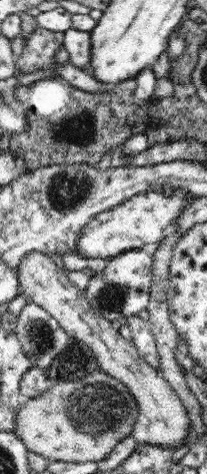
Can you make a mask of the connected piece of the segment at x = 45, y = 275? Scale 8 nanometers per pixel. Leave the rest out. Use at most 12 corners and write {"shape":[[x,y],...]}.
{"shape":[[40,252],[16,274],[32,302],[138,406],[138,443],[180,445],[181,399],[133,341],[95,313],[86,291]]}

